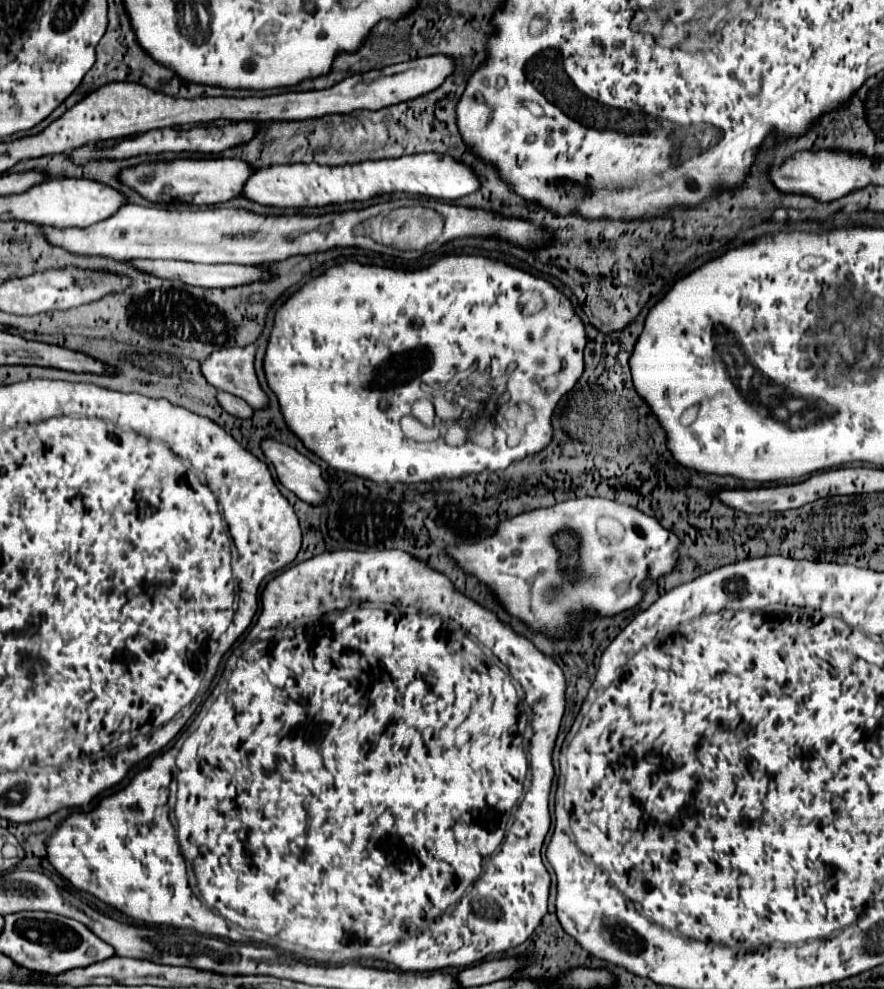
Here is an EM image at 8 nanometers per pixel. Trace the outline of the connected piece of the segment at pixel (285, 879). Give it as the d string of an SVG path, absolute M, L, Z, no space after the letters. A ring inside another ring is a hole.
M349 549L347 551L325 551L321 555L315 555L315 557L307 559L307 561L301 561L295 567L285 569L283 573L279 573L277 577L273 577L265 585L265 589L261 593L261 615L259 615L259 619L257 619L257 623L255 623L255 627L251 629L249 635L255 637L255 641L241 653L241 657L237 659L237 665L235 665L235 669L231 673L231 679L227 683L227 689L211 703L211 707L207 709L205 717L201 719L199 727L193 733L188 735L188 731L183 732L171 749L155 755L155 759L149 763L149 767L145 767L143 771L135 773L133 779L121 791L103 797L97 803L97 807L91 809L91 813L71 813L59 823L55 833L47 839L47 861L57 869L57 873L63 875L75 889L95 895L103 903L119 909L121 913L129 915L135 921L165 923L165 925L181 927L181 929L195 929L197 933L213 935L213 937L217 935L217 937L223 937L223 939L231 942L267 944L277 947L277 949L283 949L283 951L297 953L297 957L301 957L301 959L309 959L309 961L317 961L317 963L341 963L344 960L357 961L364 957L373 957L373 959L391 963L399 971L405 971L405 973L425 973L425 971L435 971L435 969L445 969L445 967L467 967L467 965L473 965L473 963L485 959L487 955L505 953L505 951L521 945L523 941L527 941L531 937L531 933L539 927L543 915L547 913L547 897L549 897L549 873L547 873L547 869L545 869L545 865L541 861L541 845L543 845L543 839L545 839L545 835L547 835L551 825L549 811L549 789L551 789L551 779L553 779L551 751L553 751L553 745L555 745L555 739L557 739L557 733L559 733L559 727L561 727L561 719L563 719L563 713L565 713L565 691L567 691L565 675L563 675L563 669L557 665L557 661L551 655L545 655L543 651L539 651L529 639L521 637L509 623L503 623L491 609L479 605L471 597L467 597L461 591L457 591L455 585L449 581L449 577L445 577L445 573L435 571L433 567L427 565L427 561L411 557L409 553L399 551L399 549L383 549L383 551L349 551ZM375 599L385 599L385 603L389 603L389 605L371 607L371 601L375 601ZM255 629L257 631L265 631L265 633L255 637L255 633L257 633ZM493 655L509 669L509 673L507 673L507 669L503 669L499 665L499 661ZM519 693L525 693L525 701L533 709L531 727L533 727L535 733L531 737L531 749L529 749L529 765L531 765L531 771L533 771L533 783L531 783L531 789L525 795L521 807L513 815L513 825L511 825L511 829L507 833L507 823L511 819L513 807L517 807L517 801L523 795L521 787L523 787L525 775L529 771L527 755L525 755L525 747L523 747L523 733L527 729L527 705L519 697ZM174 772L175 779L177 779L177 799L175 799L175 809L173 811L175 811L175 825L177 827L173 827L170 817L171 809L168 805L169 783L174 779ZM187 863L193 867L195 881L197 881L199 893L203 897L203 903L193 895L193 891L191 891L191 887L187 883Z

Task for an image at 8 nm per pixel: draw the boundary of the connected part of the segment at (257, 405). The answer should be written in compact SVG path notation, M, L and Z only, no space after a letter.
M255 345L221 349L201 363L201 373L215 389L229 391L245 399L253 409L261 409L267 405L267 395L259 387L253 361Z

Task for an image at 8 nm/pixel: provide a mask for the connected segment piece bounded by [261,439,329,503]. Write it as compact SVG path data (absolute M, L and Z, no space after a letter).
M263 439L261 451L273 463L283 487L293 491L299 499L307 503L325 501L329 485L323 479L321 469L313 461L275 439Z

